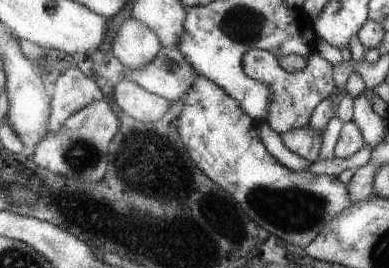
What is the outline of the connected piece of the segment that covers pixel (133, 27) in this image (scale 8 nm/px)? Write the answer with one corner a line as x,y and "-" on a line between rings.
131,16
118,25
110,51
124,70
140,69
158,55
158,49
162,46
158,37
148,27
144,27
144,23
138,23

